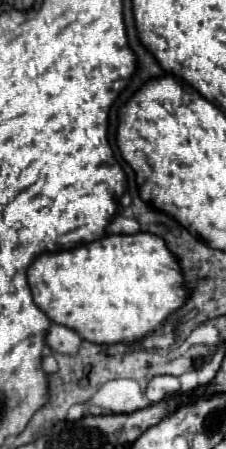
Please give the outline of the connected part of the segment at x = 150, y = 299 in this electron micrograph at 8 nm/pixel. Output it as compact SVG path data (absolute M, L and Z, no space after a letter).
M139 232L131 236L109 234L101 240L87 242L65 252L41 254L41 258L37 258L27 270L27 278L37 306L45 310L45 314L49 314L55 324L77 330L77 334L93 344L137 342L153 334L161 324L165 324L167 318L177 312L191 296L191 290L185 288L177 256L169 250L161 236L149 232Z

